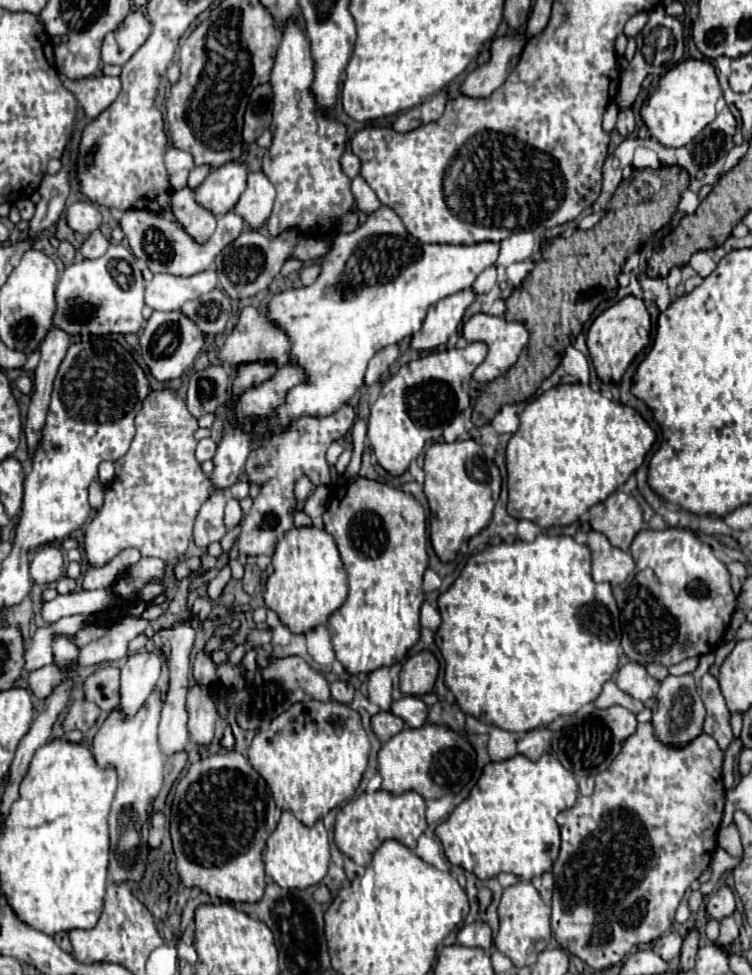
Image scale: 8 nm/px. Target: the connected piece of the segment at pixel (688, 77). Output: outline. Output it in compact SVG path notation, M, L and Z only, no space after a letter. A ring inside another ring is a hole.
M687 59L667 71L659 79L659 87L649 95L641 107L641 119L661 145L677 149L687 145L715 119L715 103L721 97L721 85L715 75L715 67L707 61Z

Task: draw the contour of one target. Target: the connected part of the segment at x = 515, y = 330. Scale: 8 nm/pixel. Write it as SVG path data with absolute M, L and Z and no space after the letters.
M473 315L465 325L463 325L463 337L473 343L473 341L481 341L489 347L487 351L487 357L485 361L475 369L473 373L473 379L479 381L479 383L489 383L493 379L497 379L499 375L505 375L513 365L515 361L519 359L521 351L525 349L527 345L527 329L521 325L521 323L509 323L505 321L505 317L491 317L491 315Z

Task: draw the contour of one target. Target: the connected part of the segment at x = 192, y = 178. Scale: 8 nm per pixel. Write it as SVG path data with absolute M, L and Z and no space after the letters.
M195 167L191 173L189 173L189 181L187 181L187 187L191 187L191 189L195 189L205 177L207 177L207 173L209 173L209 167Z

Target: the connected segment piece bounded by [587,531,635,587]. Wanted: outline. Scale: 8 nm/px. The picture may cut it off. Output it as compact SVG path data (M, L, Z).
M589 531L589 549L593 553L593 579L621 585L635 569L635 561L627 551L619 551L603 533Z

